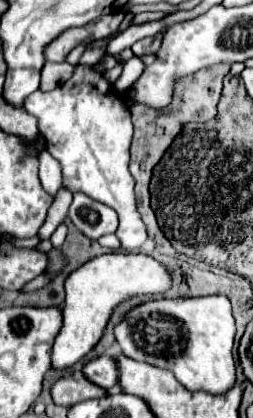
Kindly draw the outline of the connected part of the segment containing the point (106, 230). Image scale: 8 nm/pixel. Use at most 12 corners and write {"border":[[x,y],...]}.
{"border":[[74,194],[68,218],[98,240],[118,228],[116,212]]}

